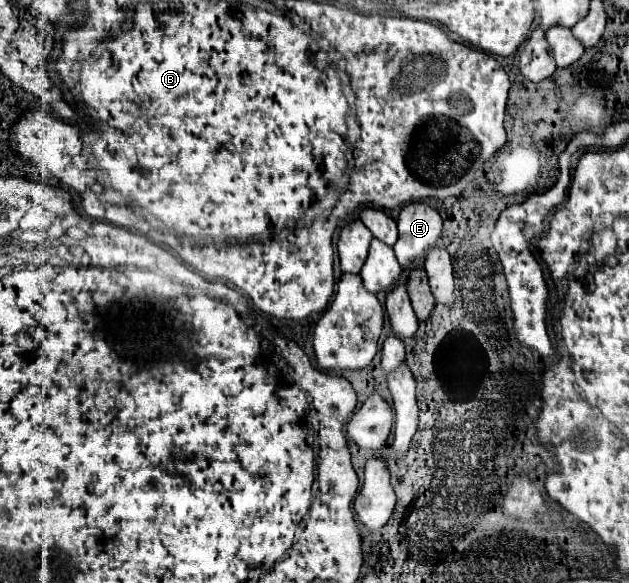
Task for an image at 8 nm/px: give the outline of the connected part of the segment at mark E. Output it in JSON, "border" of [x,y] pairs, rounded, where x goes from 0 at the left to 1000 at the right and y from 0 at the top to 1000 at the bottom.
{"border":[[[661,346],[639,357],[633,374],[633,415],[626,419],[630,443],[639,460],[655,463],[661,443],[696,422],[703,401],[703,374],[680,350]]]}

